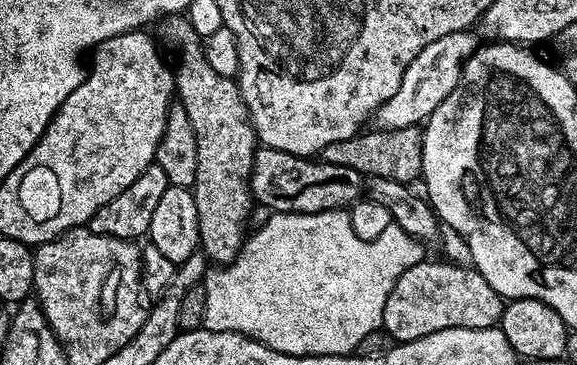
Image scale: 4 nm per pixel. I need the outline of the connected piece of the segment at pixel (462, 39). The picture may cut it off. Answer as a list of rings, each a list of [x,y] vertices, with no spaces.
[[[470,30],[449,33],[433,41],[433,45],[425,45],[425,49],[421,49],[421,53],[417,53],[417,57],[413,57],[413,61],[405,69],[405,77],[401,77],[397,93],[393,93],[393,97],[389,97],[385,105],[375,110],[374,126],[381,131],[392,131],[426,124],[433,109],[437,109],[437,105],[441,105],[441,101],[445,101],[445,97],[449,97],[449,93],[453,93],[453,89],[457,87],[463,67],[477,46],[477,40],[471,34]]]

